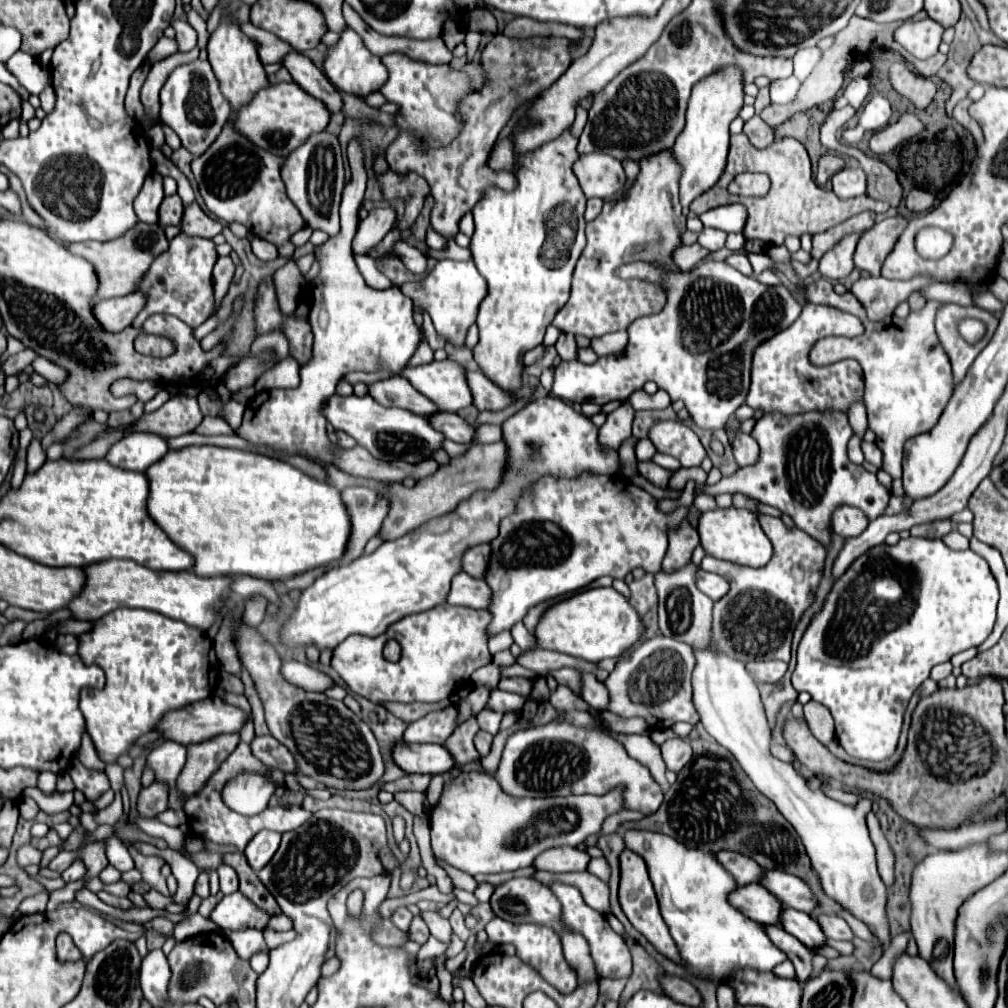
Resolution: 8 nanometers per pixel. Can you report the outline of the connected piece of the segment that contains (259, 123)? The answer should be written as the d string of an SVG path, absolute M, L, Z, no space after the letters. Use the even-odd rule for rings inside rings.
M295 82L273 84L265 90L259 90L253 100L237 112L237 128L245 134L255 146L265 148L277 156L289 156L295 148L307 142L311 134L323 132L331 120L331 112L323 102L307 94Z

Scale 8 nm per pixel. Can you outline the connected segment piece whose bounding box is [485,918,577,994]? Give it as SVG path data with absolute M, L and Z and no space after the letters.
M495 918L487 924L485 928L489 940L493 944L513 944L517 948L517 956L529 964L531 968L535 968L541 978L545 982L549 982L551 986L555 986L561 994L569 994L575 990L575 972L571 972L569 964L565 964L565 958L563 958L563 950L561 950L561 944L559 944L559 936L551 930L551 928L543 928L543 926L535 926L535 924L511 924L511 922L505 922L501 918Z

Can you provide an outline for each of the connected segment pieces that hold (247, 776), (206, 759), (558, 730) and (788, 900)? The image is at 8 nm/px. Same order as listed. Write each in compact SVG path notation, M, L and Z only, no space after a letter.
M241 772L223 786L225 804L245 816L259 814L267 808L269 798L275 794L277 784L271 774L261 776L259 772Z
M239 732L219 734L211 740L187 746L187 764L179 776L179 790L191 796L203 788L205 780L219 768L219 764L233 752L239 744Z
M551 722L545 726L521 730L513 734L503 750L501 764L495 772L497 782L501 788L511 796L529 796L529 798L543 798L543 796L571 796L571 794L607 794L619 786L623 786L623 808L637 810L645 816L651 816L659 810L663 802L663 794L659 784L653 780L647 766L637 762L627 754L623 744L609 736L601 728L579 728L569 722Z
M763 870L763 878L759 880L759 884L763 884L765 890L769 890L787 908L809 914L817 904L809 886L793 874L779 870Z

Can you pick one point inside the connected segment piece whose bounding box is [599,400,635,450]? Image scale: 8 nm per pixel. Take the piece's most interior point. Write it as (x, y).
(617, 428)

